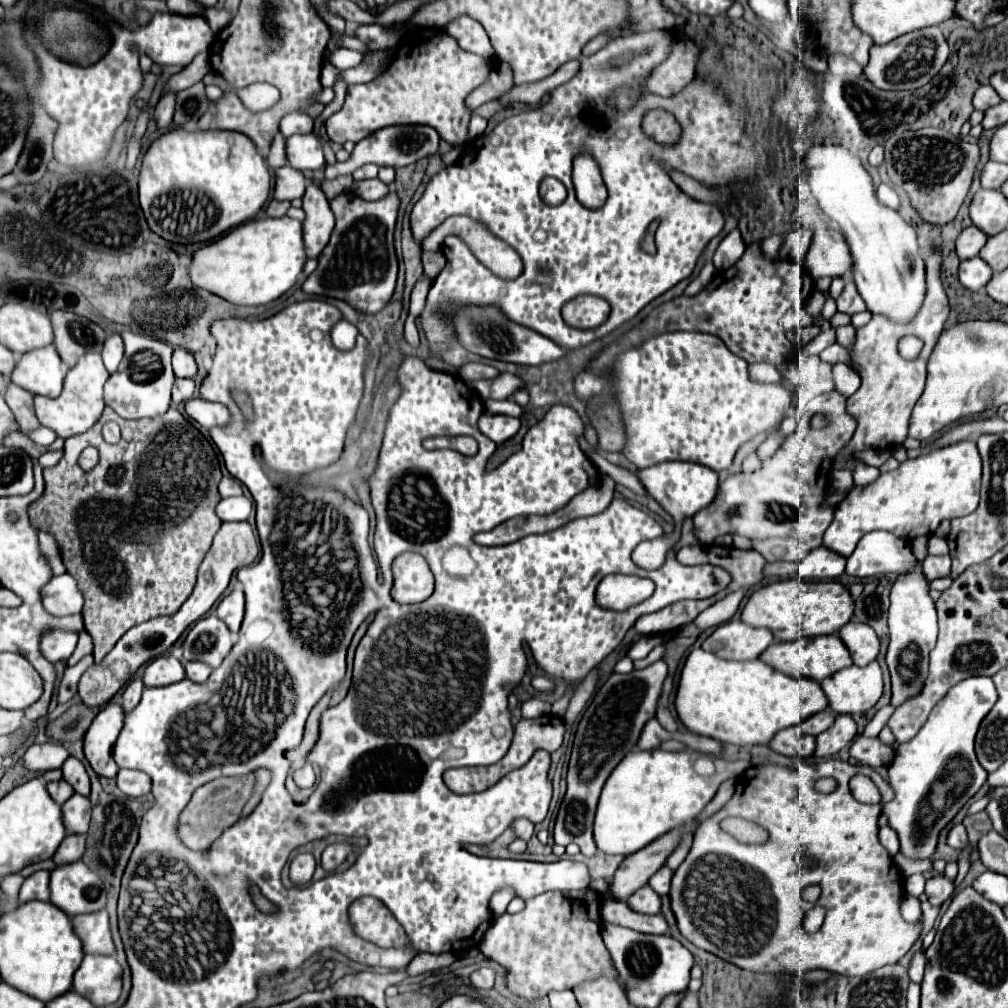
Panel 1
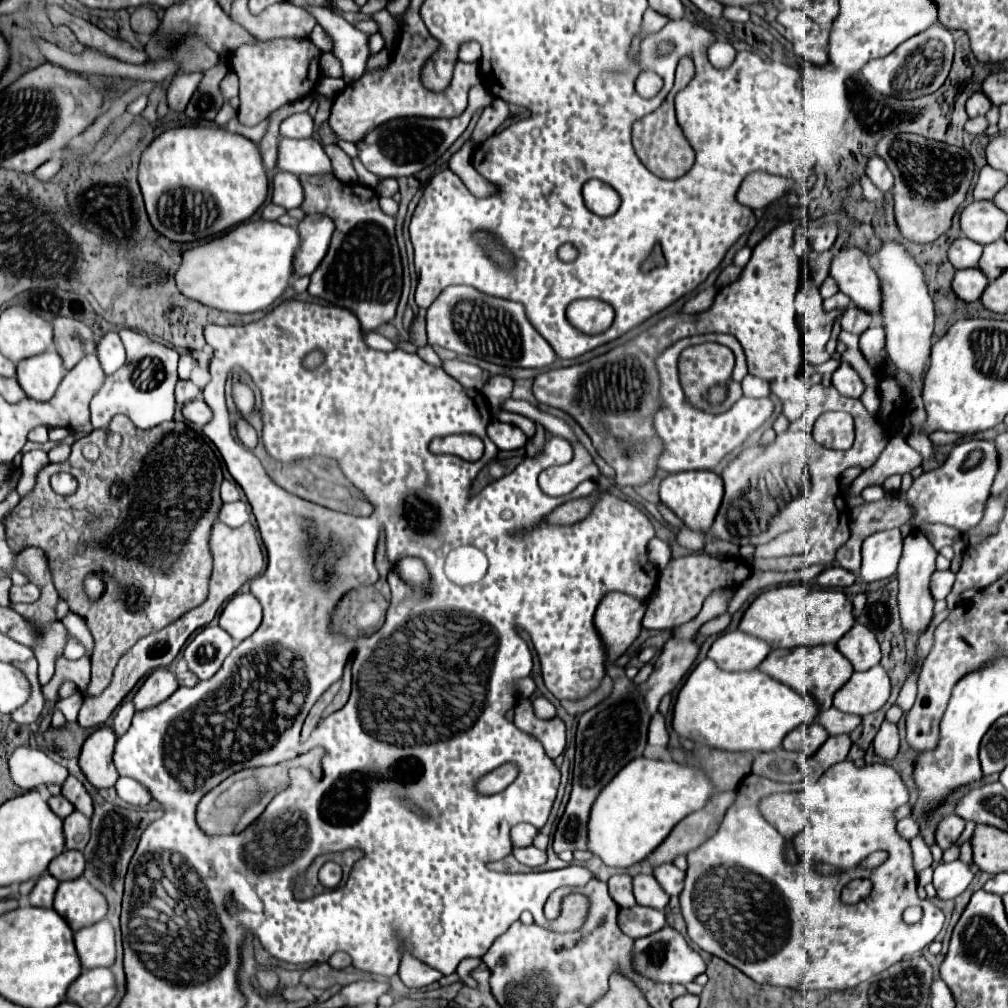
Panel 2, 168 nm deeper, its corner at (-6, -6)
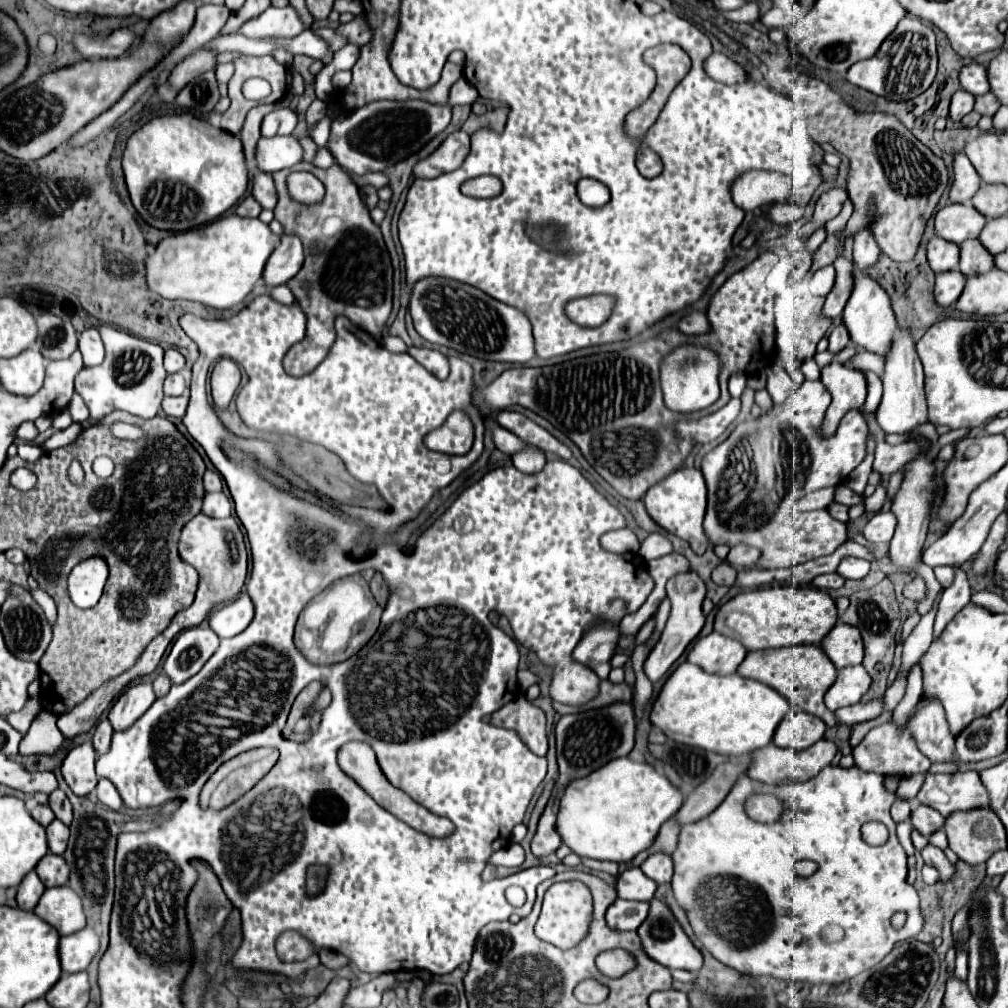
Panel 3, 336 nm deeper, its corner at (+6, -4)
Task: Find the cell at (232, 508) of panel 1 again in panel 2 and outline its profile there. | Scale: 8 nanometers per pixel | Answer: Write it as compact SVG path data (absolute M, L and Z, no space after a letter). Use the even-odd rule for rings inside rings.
M237 500L237 502L231 502L231 504L223 504L221 510L219 510L219 520L231 528L237 528L237 526L243 526L247 520L249 520L249 504L243 502L243 500Z

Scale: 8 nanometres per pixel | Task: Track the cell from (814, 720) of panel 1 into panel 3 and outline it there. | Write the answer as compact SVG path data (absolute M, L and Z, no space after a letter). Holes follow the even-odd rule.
M873 700L873 702L859 702L855 706L847 706L847 708L839 708L833 712L835 720L839 726L843 724L859 724L859 722L867 722L867 720L873 720L877 716L883 714L883 700Z

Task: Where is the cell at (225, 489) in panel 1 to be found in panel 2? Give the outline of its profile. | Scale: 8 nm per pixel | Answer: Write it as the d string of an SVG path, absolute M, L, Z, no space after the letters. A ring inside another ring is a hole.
M223 480L223 484L221 484L221 500L223 502L235 502L235 500L239 500L239 488L237 488L235 482Z

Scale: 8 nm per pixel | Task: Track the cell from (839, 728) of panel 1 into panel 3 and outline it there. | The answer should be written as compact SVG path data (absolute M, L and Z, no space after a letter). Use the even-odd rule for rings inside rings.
M819 740L817 744L813 744L807 750L795 752L795 750L787 750L787 748L777 748L775 744L769 744L765 748L759 748L751 754L749 760L749 768L747 768L747 776L765 784L781 784L785 780L793 780L793 782L805 782L807 778L813 778L821 768L825 768L827 764L831 764L831 760L835 758L837 746L829 740Z

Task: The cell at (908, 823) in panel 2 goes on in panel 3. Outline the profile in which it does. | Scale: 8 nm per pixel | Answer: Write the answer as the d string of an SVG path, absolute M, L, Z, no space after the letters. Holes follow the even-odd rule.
M895 800L895 804L891 806L891 818L895 822L905 822L909 820L909 814L911 814L911 804L905 800Z

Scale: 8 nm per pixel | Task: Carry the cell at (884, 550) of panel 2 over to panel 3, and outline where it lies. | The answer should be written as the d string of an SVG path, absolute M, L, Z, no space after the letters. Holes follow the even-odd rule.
M881 512L869 520L869 524L863 530L863 536L867 542L889 542L893 538L897 526L897 518L891 512Z

